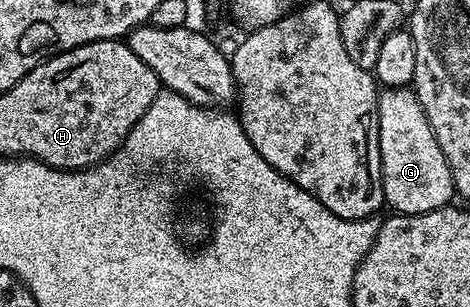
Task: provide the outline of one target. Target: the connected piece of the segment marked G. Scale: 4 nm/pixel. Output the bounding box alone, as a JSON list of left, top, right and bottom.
[378,88,454,214]

